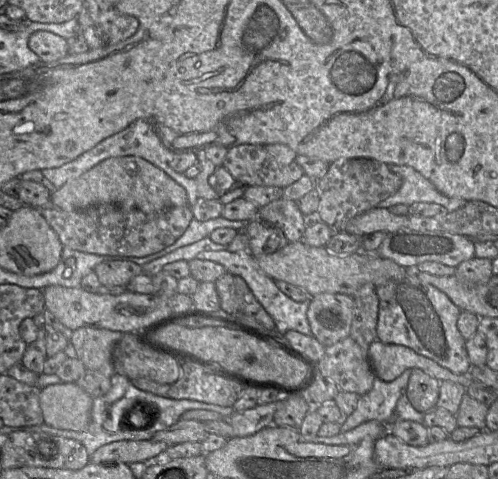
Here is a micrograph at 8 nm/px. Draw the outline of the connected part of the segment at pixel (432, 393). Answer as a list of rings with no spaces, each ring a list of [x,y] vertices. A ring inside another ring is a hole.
[[[413,368],[405,391],[412,406],[426,413],[437,407],[440,381],[419,368]]]

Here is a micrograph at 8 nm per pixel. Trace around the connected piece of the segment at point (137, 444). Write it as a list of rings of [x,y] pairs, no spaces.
[[[120,440],[101,446],[91,455],[91,462],[149,463],[164,456],[170,445],[155,440]]]

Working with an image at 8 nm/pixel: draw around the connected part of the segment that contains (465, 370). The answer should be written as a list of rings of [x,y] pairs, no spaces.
[[[407,269],[404,277],[376,287],[376,293],[379,299],[378,340],[409,347],[456,374],[469,374],[472,365],[466,340],[457,327],[462,310],[444,292],[422,282],[416,269]]]

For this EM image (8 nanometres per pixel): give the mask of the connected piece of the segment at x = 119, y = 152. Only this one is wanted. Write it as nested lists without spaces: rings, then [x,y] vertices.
[[[138,119],[122,131],[102,140],[92,149],[84,152],[73,161],[68,162],[60,167],[45,168],[41,171],[43,175],[53,183],[57,190],[61,188],[67,181],[83,175],[85,172],[108,158],[138,156],[153,163],[164,172],[166,172],[181,186],[183,186],[188,194],[189,207],[192,208],[192,206],[200,199],[198,193],[198,185],[195,179],[188,178],[184,175],[184,173],[179,173],[171,167],[170,162],[176,154],[175,151],[176,150],[169,148],[162,142],[154,126],[149,121]]]

